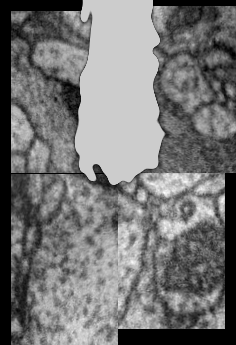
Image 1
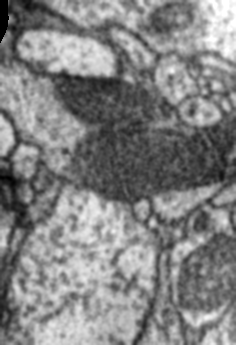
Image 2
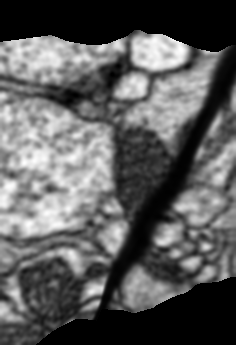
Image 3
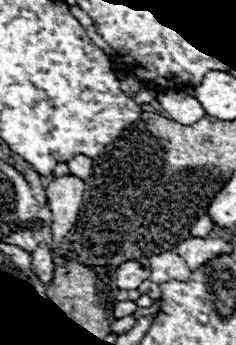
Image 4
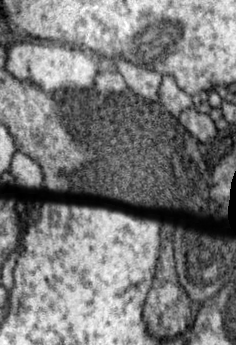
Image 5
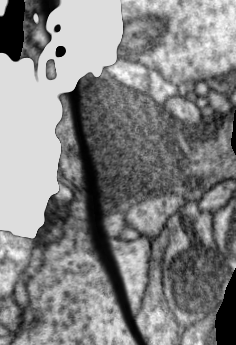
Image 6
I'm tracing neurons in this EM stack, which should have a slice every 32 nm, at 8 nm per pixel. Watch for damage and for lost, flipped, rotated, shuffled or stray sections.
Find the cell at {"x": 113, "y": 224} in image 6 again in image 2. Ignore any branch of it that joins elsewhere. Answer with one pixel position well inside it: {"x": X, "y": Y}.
{"x": 143, "y": 208}

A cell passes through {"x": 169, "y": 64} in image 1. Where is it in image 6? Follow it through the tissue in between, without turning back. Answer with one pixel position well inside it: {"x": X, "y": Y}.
{"x": 159, "y": 90}

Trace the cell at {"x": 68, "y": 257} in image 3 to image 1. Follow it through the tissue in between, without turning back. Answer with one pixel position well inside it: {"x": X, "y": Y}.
{"x": 195, "y": 251}

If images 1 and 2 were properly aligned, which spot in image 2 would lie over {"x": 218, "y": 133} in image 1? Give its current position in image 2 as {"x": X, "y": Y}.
{"x": 201, "y": 122}

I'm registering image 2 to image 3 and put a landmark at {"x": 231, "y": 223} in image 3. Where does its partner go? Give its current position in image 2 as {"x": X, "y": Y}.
{"x": 194, "y": 59}

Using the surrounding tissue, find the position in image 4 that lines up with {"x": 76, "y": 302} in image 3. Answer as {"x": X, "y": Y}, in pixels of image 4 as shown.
{"x": 1, "y": 237}

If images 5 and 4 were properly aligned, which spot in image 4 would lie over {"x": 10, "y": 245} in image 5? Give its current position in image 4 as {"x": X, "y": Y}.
{"x": 101, "y": 34}

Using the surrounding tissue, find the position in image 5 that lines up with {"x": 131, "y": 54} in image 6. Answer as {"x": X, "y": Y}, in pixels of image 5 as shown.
{"x": 148, "y": 62}

